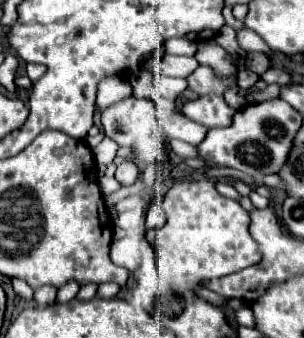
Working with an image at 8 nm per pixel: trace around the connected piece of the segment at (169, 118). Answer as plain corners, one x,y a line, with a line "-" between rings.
163,112
159,122
161,122
161,128
167,138
177,138
177,140
189,142
193,146
203,142
203,138
207,134
205,126
195,124
189,118
183,118
181,112

